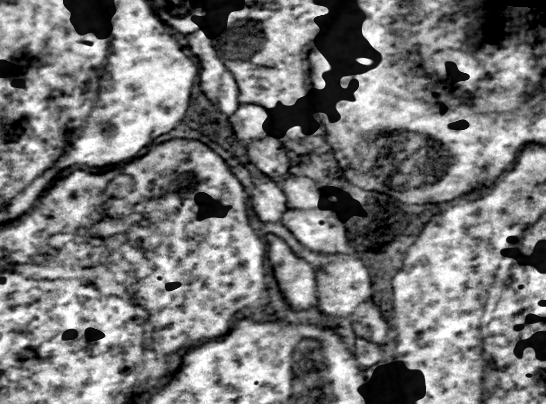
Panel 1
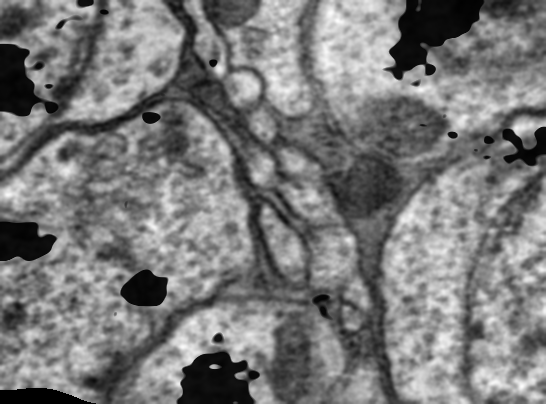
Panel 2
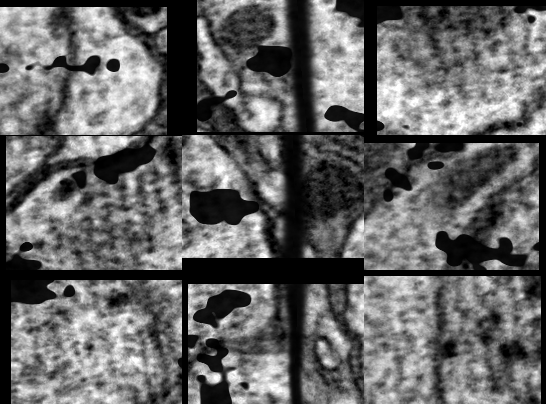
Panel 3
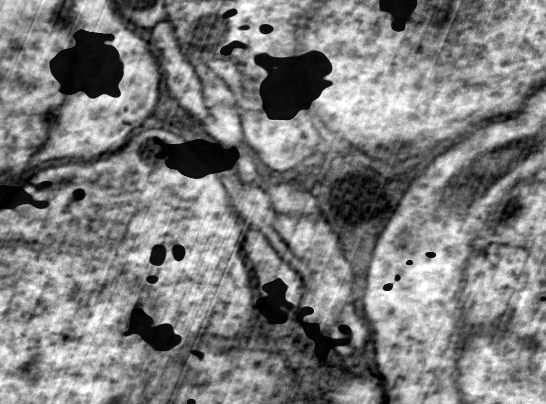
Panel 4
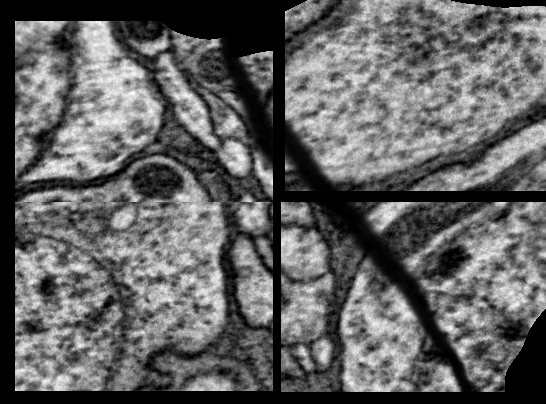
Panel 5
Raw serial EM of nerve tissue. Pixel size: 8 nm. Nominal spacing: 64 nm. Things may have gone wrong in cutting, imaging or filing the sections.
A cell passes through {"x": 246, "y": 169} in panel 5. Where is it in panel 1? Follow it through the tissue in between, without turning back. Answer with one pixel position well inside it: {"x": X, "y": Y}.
{"x": 251, "y": 121}

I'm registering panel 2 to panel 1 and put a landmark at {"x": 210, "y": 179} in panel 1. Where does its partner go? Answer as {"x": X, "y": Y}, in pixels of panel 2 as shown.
{"x": 200, "y": 141}

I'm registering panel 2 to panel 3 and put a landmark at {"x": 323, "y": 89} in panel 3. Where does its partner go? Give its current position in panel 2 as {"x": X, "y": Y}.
{"x": 362, "y": 71}

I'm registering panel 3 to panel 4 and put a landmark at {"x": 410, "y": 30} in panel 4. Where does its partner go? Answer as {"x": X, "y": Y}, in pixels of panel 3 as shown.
{"x": 398, "y": 37}

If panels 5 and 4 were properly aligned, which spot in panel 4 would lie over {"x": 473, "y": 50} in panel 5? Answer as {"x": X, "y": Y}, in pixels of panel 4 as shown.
{"x": 492, "y": 8}

